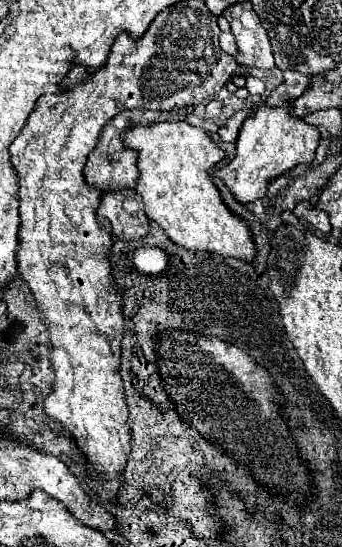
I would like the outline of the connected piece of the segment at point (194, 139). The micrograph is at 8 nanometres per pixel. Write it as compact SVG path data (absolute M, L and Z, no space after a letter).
M184 120L132 124L122 132L122 144L138 152L140 178L136 194L144 202L146 216L168 232L174 244L248 262L254 258L254 244L246 224L224 206L218 188L210 180L212 166L224 160L226 152L202 128L194 128Z

